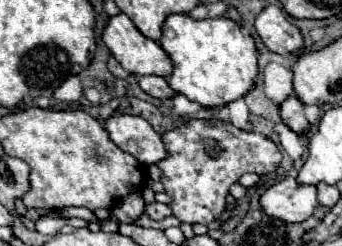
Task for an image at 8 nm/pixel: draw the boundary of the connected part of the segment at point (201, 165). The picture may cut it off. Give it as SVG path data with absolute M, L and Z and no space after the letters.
M218 122L216 126L204 126L202 130L182 124L164 132L162 142L168 156L158 162L158 168L162 170L160 182L166 188L164 192L172 198L168 204L172 208L172 216L188 224L214 222L226 208L230 186L236 184L242 174L268 174L274 172L282 162L282 154L272 140L258 132L238 130L236 126L224 122Z

